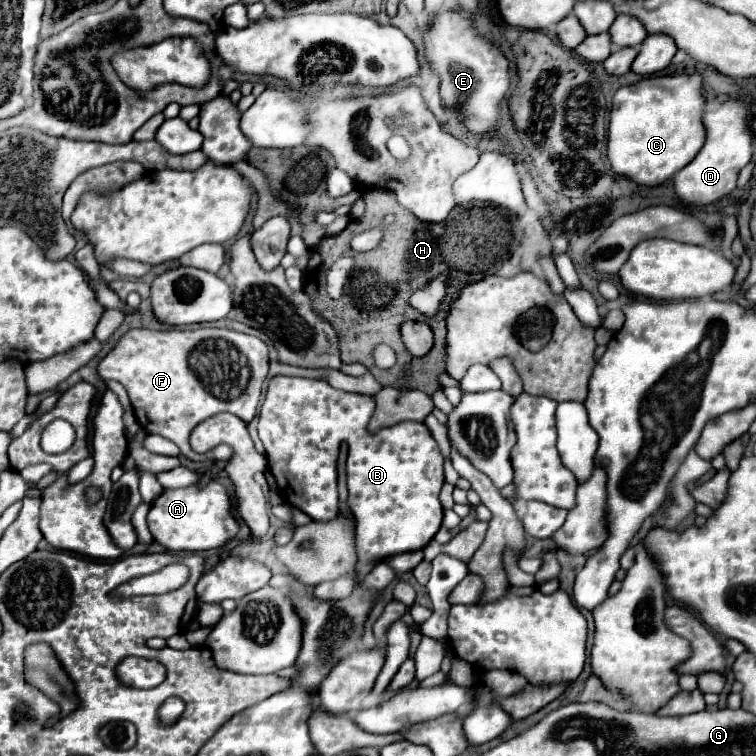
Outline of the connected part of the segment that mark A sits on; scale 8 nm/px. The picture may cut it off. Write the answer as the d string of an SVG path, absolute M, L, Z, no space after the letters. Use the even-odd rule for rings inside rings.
M210 481L202 489L198 489L198 485L190 485L184 489L164 489L164 493L150 505L148 529L152 533L152 539L168 551L216 549L230 541L240 529L240 521L230 513L230 507L232 505L228 491L214 481Z

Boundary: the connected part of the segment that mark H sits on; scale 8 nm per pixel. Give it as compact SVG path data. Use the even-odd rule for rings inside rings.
M374 189L374 191L368 191L364 199L366 199L366 213L360 219L352 219L340 235L324 237L320 239L318 245L312 247L312 255L302 273L302 291L310 295L316 315L324 317L336 329L344 363L354 363L354 361L364 363L382 387L388 387L388 385L398 387L402 383L402 385L408 385L410 389L420 389L432 395L440 387L438 375L444 373L446 309L428 317L422 311L414 309L408 299L414 291L424 289L438 275L444 275L450 279L448 295L454 295L466 283L472 283L480 279L482 275L490 273L492 271L490 265L498 265L510 253L516 217L510 211L494 207L494 205L478 207L470 203L470 205L454 207L450 211L452 219L446 219L442 223L424 223L424 221L418 221L406 209L402 209L396 203L396 197L392 191ZM388 213L392 213L396 221L386 227L384 241L374 251L368 251L368 253L352 251L348 241L352 235L358 233L358 223L378 223ZM340 257L352 257L356 265L348 277L348 283L344 285L344 295L340 299L330 299L326 295L324 279L330 265ZM402 321L424 321L432 327L434 347L426 357L420 359L406 351L406 347L400 341L400 331L398 331ZM378 343L386 343L396 351L398 361L394 369L384 371L384 369L374 367L370 351ZM406 365L410 365L410 371L404 371ZM396 371L402 371L402 381L398 381Z

